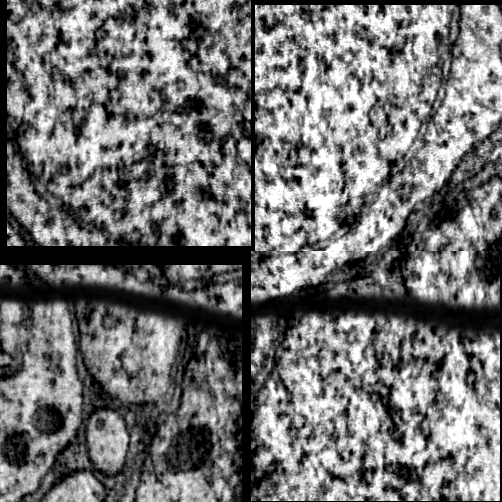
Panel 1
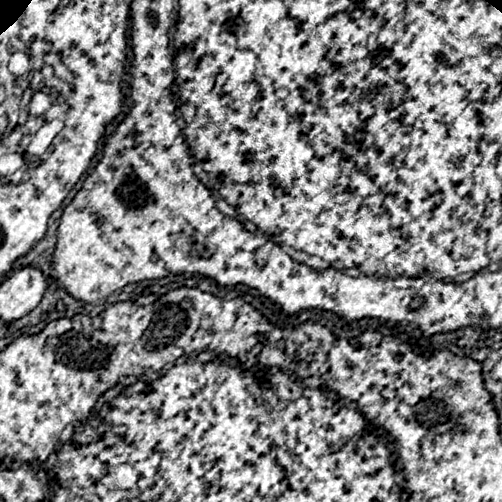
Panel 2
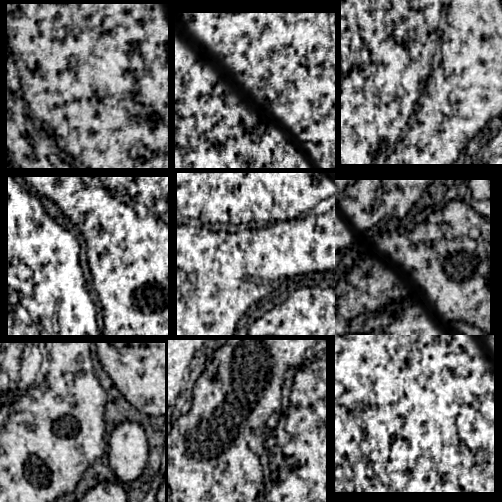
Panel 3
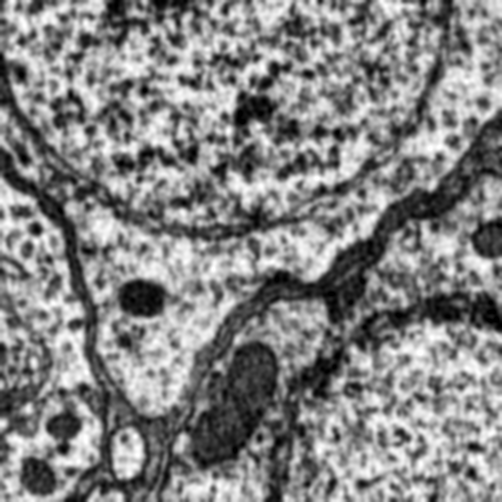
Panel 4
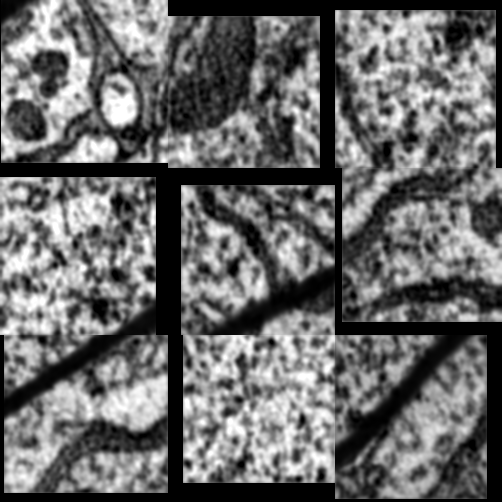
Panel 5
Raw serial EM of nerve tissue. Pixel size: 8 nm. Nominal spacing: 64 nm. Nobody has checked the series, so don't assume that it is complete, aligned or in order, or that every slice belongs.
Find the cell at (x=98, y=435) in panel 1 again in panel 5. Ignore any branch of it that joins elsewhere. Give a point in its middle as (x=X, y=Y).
(x=120, y=97)

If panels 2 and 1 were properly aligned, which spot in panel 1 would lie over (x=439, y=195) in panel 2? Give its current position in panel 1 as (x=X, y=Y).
(x=345, y=102)

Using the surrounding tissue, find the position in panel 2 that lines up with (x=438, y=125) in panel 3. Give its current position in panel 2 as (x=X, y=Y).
(x=488, y=296)

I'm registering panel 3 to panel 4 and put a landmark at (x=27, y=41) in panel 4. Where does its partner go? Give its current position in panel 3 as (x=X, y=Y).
(x=46, y=33)

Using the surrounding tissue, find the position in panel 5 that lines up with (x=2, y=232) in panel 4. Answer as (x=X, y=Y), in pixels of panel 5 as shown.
(x=200, y=272)

